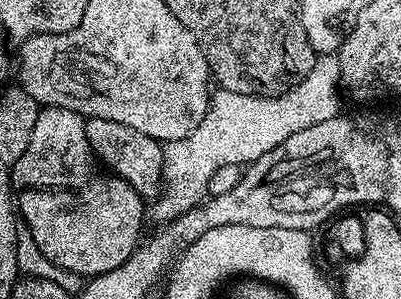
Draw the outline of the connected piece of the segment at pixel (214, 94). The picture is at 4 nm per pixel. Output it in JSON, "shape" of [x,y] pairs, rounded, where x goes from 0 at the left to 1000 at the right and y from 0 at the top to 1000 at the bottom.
{"shape":[[[830,174],[791,181],[773,244],[736,281],[718,308],[691,321],[653,321],[574,311],[571,301],[541,294],[526,308],[526,338],[514,388],[496,408],[496,425],[444,472],[414,478],[406,495],[406,615],[399,649],[377,676],[374,726],[406,753],[424,746],[446,722],[461,719],[474,699],[516,662],[519,625],[534,579],[561,552],[611,555],[691,495],[716,458],[728,458],[746,435],[773,431],[796,408],[818,405],[850,375],[848,358],[848,194]]]}

